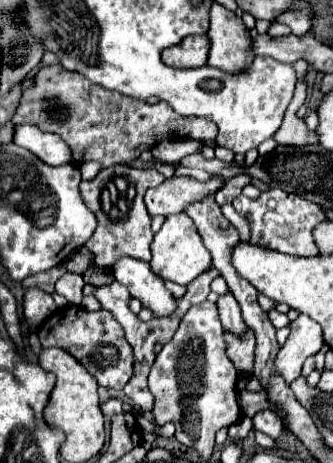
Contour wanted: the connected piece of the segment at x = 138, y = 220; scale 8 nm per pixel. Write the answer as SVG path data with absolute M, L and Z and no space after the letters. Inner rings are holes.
M115 165L115 167L107 167L101 169L99 175L91 181L81 181L79 191L81 197L85 201L85 205L95 213L99 225L97 231L93 233L93 237L85 243L85 247L95 255L95 265L101 269L111 269L123 255L135 257L135 259L145 259L151 261L151 251L149 245L153 241L153 231L151 231L151 215L147 213L147 207L143 203L143 195L147 189L157 187L165 181L165 177L155 171L155 169L129 169L127 165ZM121 175L129 181L129 191L125 195L119 195L117 201L113 201L109 197L103 199L103 193L109 193L109 185L113 183L113 179Z

